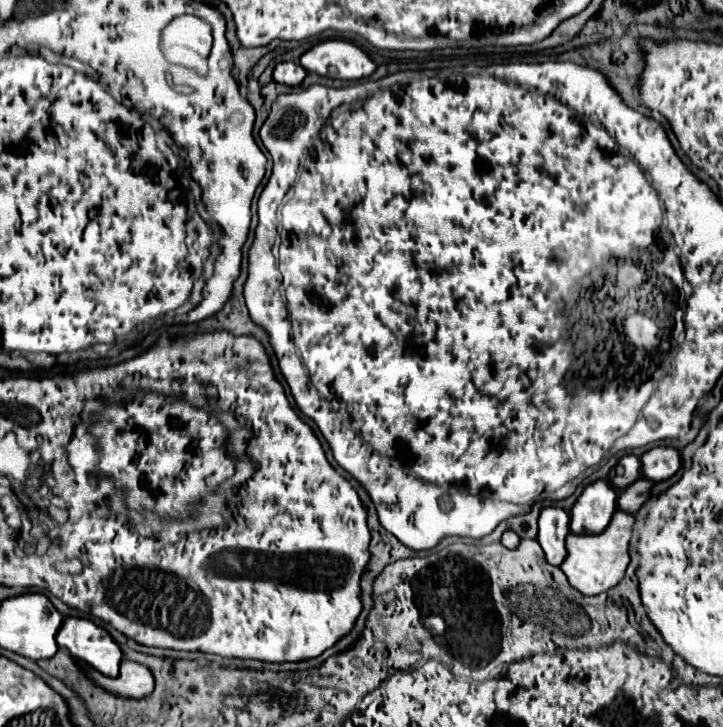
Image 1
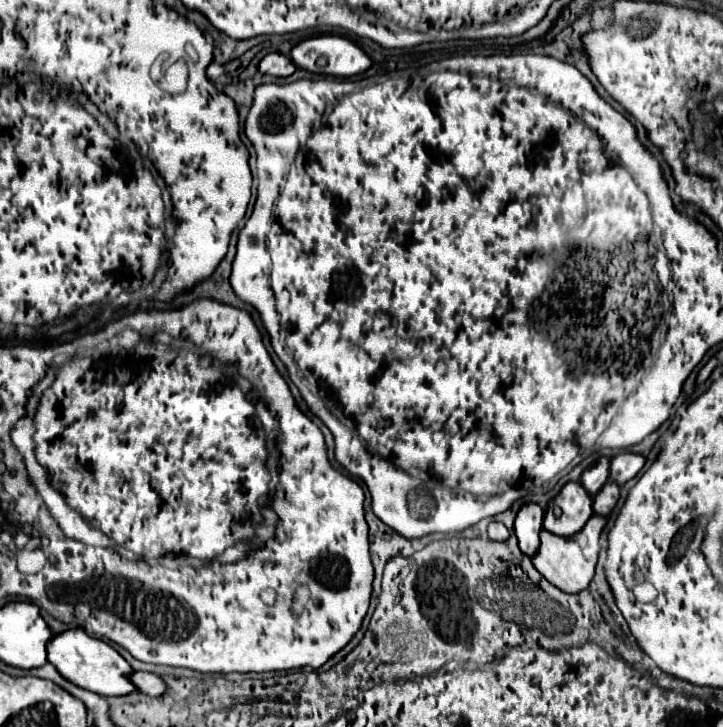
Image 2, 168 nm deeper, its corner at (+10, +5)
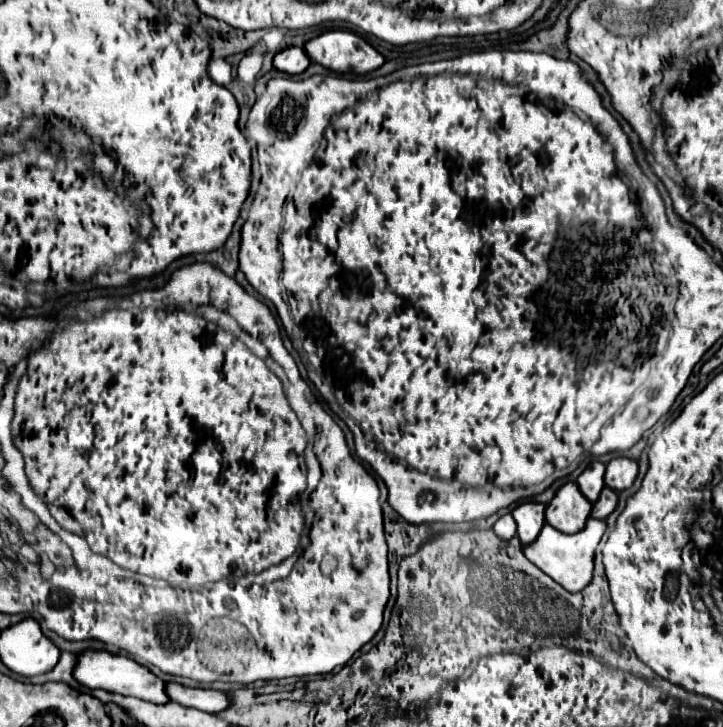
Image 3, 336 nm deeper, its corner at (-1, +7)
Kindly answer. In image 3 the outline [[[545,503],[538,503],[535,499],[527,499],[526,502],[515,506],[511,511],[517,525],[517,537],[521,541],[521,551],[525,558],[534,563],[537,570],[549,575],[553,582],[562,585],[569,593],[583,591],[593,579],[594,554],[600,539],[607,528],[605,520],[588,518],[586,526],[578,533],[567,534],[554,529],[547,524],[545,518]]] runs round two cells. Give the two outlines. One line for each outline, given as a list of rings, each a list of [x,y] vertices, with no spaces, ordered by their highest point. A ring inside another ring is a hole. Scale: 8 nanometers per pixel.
[[[527,499],[526,502],[515,506],[511,511],[517,525],[517,537],[520,538],[521,543],[530,543],[538,537],[544,524],[547,524],[546,507],[545,503],[538,503],[535,499]]]
[[[588,518],[586,526],[578,533],[562,533],[550,526],[544,524],[538,537],[530,543],[521,543],[521,551],[525,558],[534,563],[537,570],[541,570],[545,575],[549,575],[553,582],[562,585],[569,593],[579,593],[583,591],[593,579],[594,554],[600,539],[604,536],[607,523],[605,520]]]

